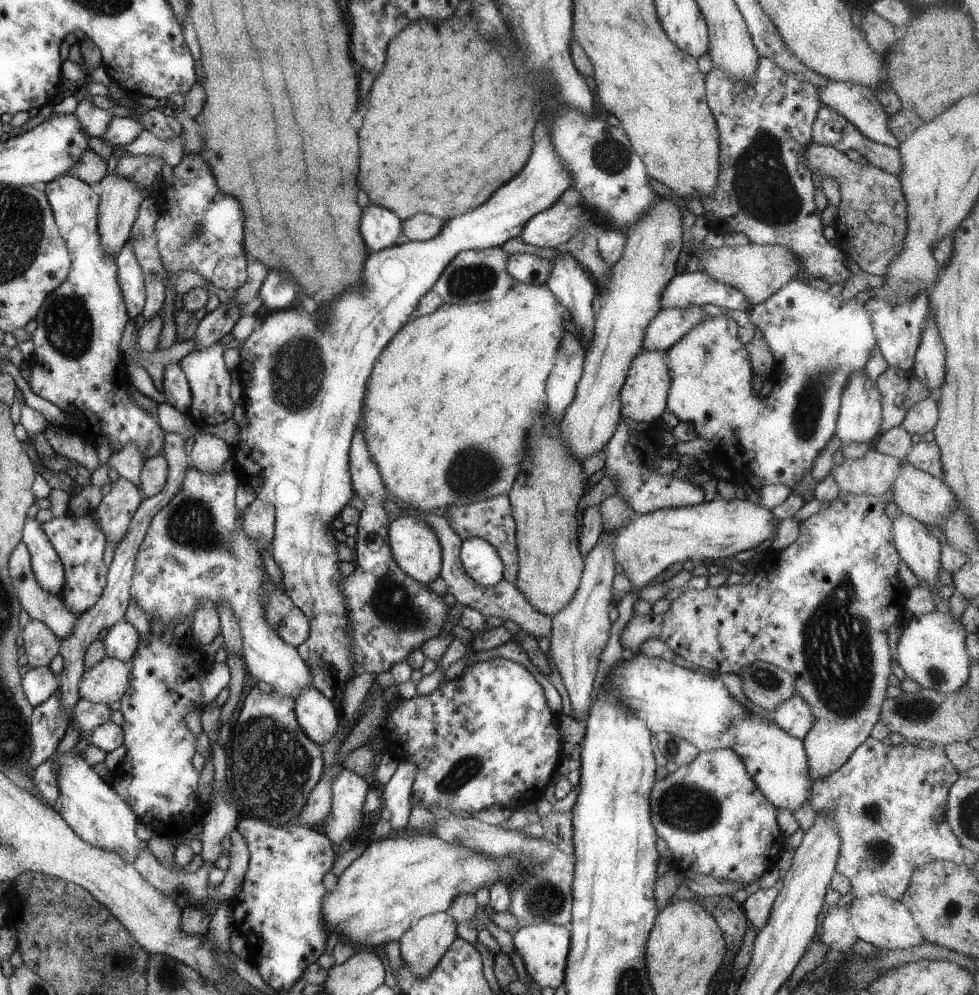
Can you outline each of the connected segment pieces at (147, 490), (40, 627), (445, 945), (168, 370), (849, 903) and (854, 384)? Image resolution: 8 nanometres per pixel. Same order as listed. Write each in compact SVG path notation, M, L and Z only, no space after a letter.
M164 450L157 455L151 456L145 460L141 470L139 490L144 497L153 497L162 492L167 483L167 476L170 472L170 466L167 461Z
M32 619L21 636L24 640L22 653L26 669L49 665L59 654L61 640L42 621Z
M447 911L417 920L400 937L400 954L416 976L426 978L456 940L455 918Z
M179 362L166 366L162 386L170 406L188 415L193 398L190 385Z
M868 895L861 899L848 897L843 903L847 908L856 936L880 951L907 949L926 941L914 917L900 900L893 901L884 895Z
M865 369L854 371L849 376L847 385L841 394L841 405L835 430L843 446L851 442L866 442L872 445L881 434L881 394L876 385L875 381L868 377Z

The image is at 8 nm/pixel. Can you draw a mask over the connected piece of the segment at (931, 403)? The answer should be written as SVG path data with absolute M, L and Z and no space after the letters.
M935 397L917 402L911 406L902 421L901 427L911 435L923 436L936 426L939 419L939 408Z

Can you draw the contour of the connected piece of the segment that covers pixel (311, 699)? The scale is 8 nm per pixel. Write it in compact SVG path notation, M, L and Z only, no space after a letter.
M312 684L301 689L294 700L297 729L324 746L341 726L340 710Z

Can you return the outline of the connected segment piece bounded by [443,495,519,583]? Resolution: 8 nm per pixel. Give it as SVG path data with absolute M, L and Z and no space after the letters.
M496 495L485 501L462 506L449 506L444 518L448 524L460 535L462 540L480 537L486 539L498 551L503 562L503 578L514 583L519 571L519 556L517 553L517 538L515 520L511 513L511 504L508 495Z

